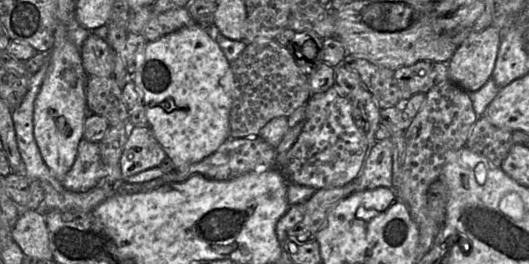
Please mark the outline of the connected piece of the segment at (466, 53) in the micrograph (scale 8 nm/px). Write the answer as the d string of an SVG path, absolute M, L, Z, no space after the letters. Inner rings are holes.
M491 24L480 32L471 33L447 62L449 80L467 92L479 90L492 77L500 45L500 28Z

